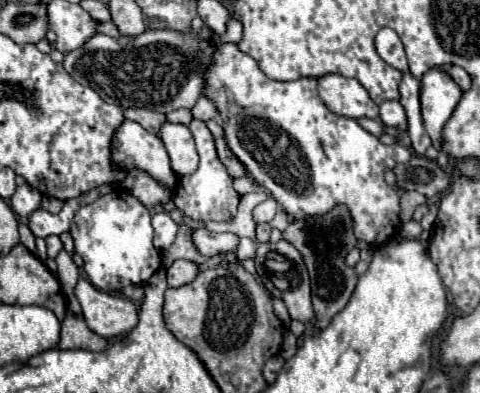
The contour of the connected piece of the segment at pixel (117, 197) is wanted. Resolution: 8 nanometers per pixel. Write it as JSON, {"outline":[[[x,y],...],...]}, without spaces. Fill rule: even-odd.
{"outline":[[[121,187],[83,205],[75,213],[69,233],[75,239],[75,251],[83,257],[83,269],[89,281],[101,291],[143,285],[161,267],[161,253],[153,247],[151,213],[139,199]]]}

